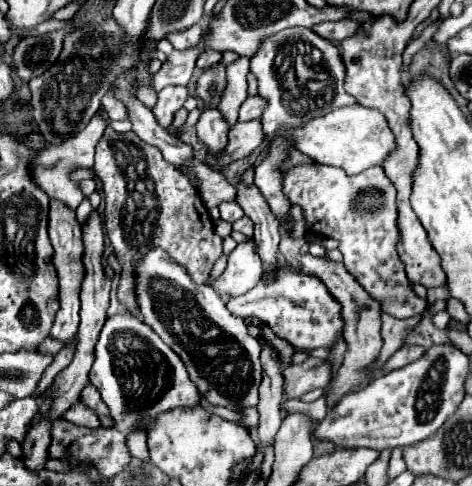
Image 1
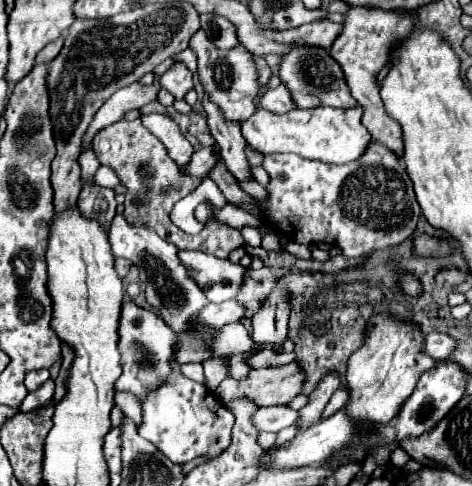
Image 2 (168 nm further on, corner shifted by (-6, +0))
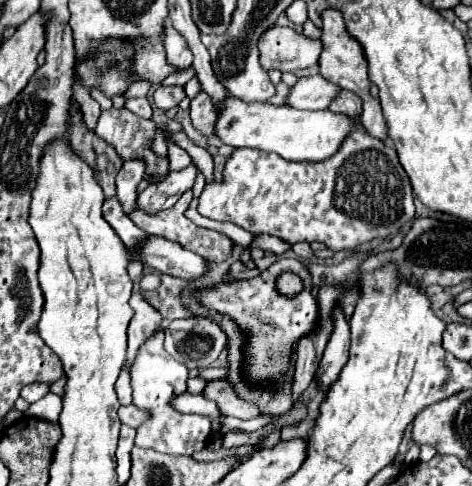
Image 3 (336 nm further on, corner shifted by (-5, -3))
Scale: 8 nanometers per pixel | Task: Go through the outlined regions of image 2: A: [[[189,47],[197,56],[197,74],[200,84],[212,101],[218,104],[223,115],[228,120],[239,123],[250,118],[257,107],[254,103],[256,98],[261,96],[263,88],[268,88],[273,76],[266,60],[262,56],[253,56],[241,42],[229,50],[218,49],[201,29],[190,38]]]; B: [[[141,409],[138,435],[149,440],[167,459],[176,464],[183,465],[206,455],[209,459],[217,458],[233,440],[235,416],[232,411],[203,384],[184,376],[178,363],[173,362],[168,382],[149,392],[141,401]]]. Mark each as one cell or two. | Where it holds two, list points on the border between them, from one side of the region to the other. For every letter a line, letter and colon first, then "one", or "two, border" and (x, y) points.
A: two, border (253, 56), (258, 81), (262, 88)
B: one

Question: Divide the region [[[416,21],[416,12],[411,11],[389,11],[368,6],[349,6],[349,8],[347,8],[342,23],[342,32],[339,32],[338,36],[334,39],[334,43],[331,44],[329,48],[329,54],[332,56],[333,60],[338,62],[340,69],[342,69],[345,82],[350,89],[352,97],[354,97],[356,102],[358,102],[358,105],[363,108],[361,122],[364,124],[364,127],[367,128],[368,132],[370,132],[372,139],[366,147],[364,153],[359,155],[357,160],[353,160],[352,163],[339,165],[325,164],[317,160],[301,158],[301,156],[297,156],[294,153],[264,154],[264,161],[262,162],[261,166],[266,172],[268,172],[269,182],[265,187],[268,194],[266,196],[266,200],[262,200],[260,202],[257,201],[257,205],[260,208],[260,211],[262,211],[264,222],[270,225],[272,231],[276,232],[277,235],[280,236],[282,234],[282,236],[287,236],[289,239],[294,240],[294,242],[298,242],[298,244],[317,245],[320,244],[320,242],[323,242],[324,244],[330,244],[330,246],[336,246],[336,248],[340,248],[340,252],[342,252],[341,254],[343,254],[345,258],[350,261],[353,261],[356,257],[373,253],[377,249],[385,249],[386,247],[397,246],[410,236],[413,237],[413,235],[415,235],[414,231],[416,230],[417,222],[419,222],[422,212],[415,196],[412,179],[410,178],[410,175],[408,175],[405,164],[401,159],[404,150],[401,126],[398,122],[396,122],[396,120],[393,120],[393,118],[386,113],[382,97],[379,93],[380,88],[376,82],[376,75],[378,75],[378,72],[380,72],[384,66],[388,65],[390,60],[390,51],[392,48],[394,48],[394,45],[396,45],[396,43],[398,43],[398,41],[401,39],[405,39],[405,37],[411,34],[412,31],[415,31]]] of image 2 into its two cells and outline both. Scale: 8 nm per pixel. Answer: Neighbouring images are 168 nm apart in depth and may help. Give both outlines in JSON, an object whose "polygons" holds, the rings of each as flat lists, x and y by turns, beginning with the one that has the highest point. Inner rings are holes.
{"polygons":[[[349,6,344,14,342,32,334,39,329,54,338,62,352,97,363,108,361,122,372,139,402,156,404,146,401,126,386,113,376,75,388,65,390,51,401,39,416,29,417,15,411,11,389,11,368,6]],[[371,139,371,142,369,142,364,153,359,155,357,160,353,160,352,163,339,165,325,164,317,160,301,158,301,156,297,156,294,153,264,154,263,160,264,161,261,166,266,172,268,172,269,176,268,185,265,187,268,194,266,196,266,200,262,200,260,202,257,201,257,205,260,208,260,211,262,211,264,222,270,225,272,231,276,232,279,236,281,234,282,236,287,236,289,239,294,240,294,242,298,242,298,244,317,245,320,244,320,242,323,242,324,244,330,244,330,246,336,246,336,248,340,248,340,252,342,252,341,254,343,254,346,259,353,261,356,257,373,253,377,249,397,246,410,236,413,237,413,235,415,235,414,231,416,230,417,222,419,222,422,212,415,196,412,179,406,171,406,167,401,159,401,156,392,152,392,150,389,150,386,146,380,144,380,142,376,142]]]}

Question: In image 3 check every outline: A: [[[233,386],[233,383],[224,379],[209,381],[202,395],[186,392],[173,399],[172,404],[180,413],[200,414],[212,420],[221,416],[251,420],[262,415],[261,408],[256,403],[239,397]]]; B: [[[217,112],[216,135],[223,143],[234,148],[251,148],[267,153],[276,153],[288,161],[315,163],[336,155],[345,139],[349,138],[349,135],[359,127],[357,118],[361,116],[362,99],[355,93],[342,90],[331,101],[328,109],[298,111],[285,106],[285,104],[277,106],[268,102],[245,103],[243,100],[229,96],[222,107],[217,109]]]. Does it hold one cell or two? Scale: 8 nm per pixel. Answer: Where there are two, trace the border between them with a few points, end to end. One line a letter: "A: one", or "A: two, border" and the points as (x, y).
A: two, border (202, 395), (216, 403), (221, 415)
B: two, border (328, 107), (335, 112), (345, 112), (356, 119)

